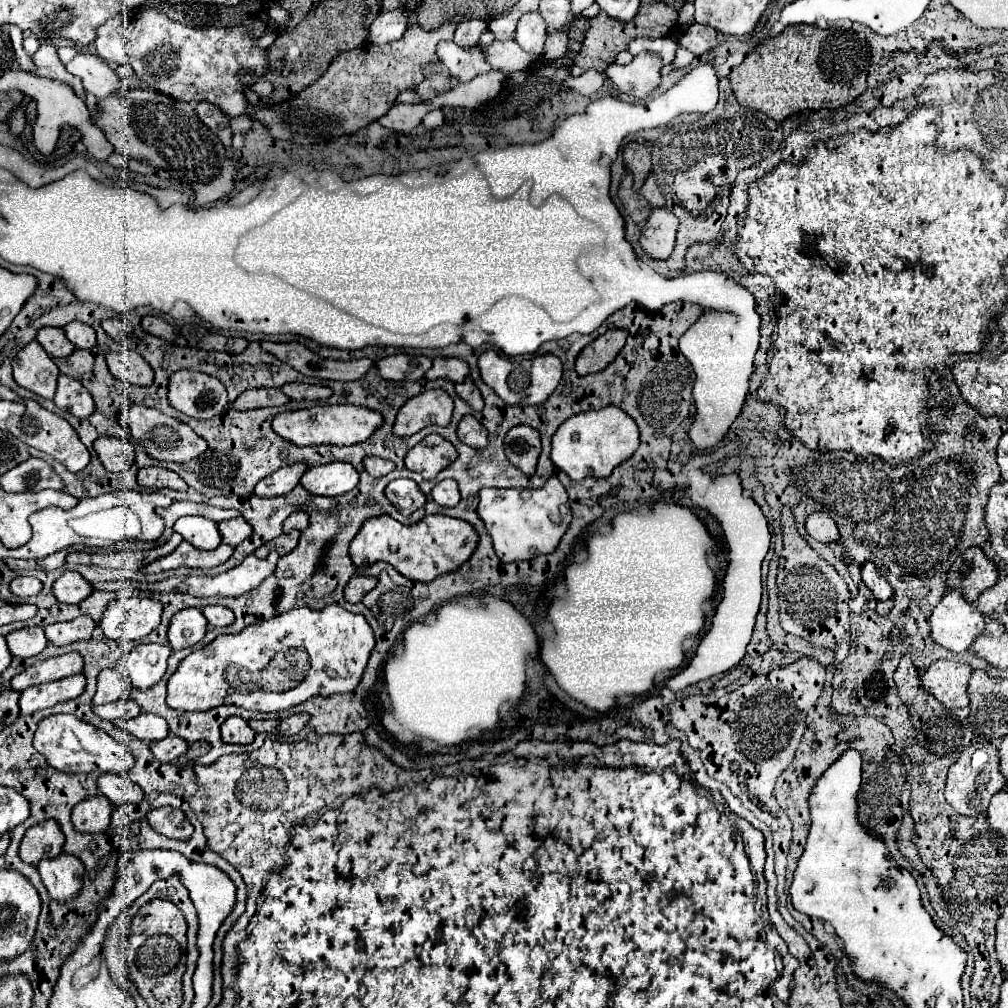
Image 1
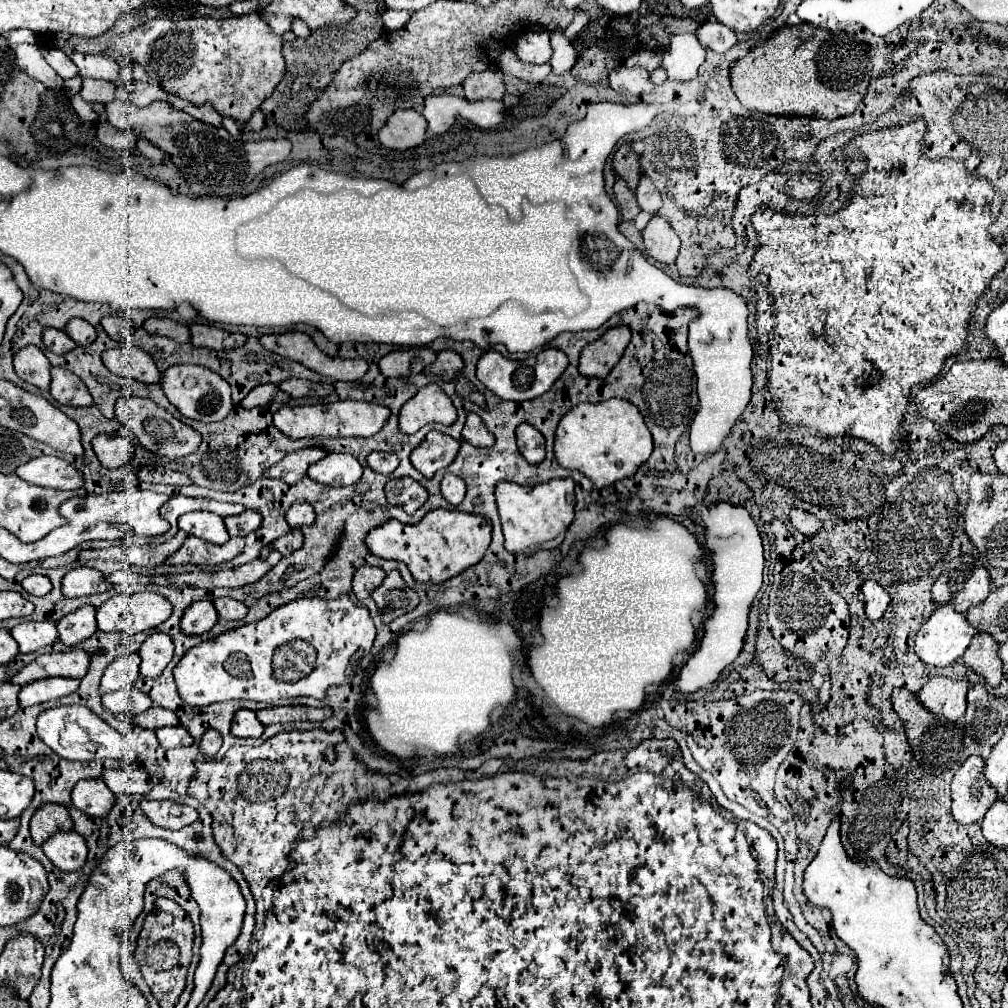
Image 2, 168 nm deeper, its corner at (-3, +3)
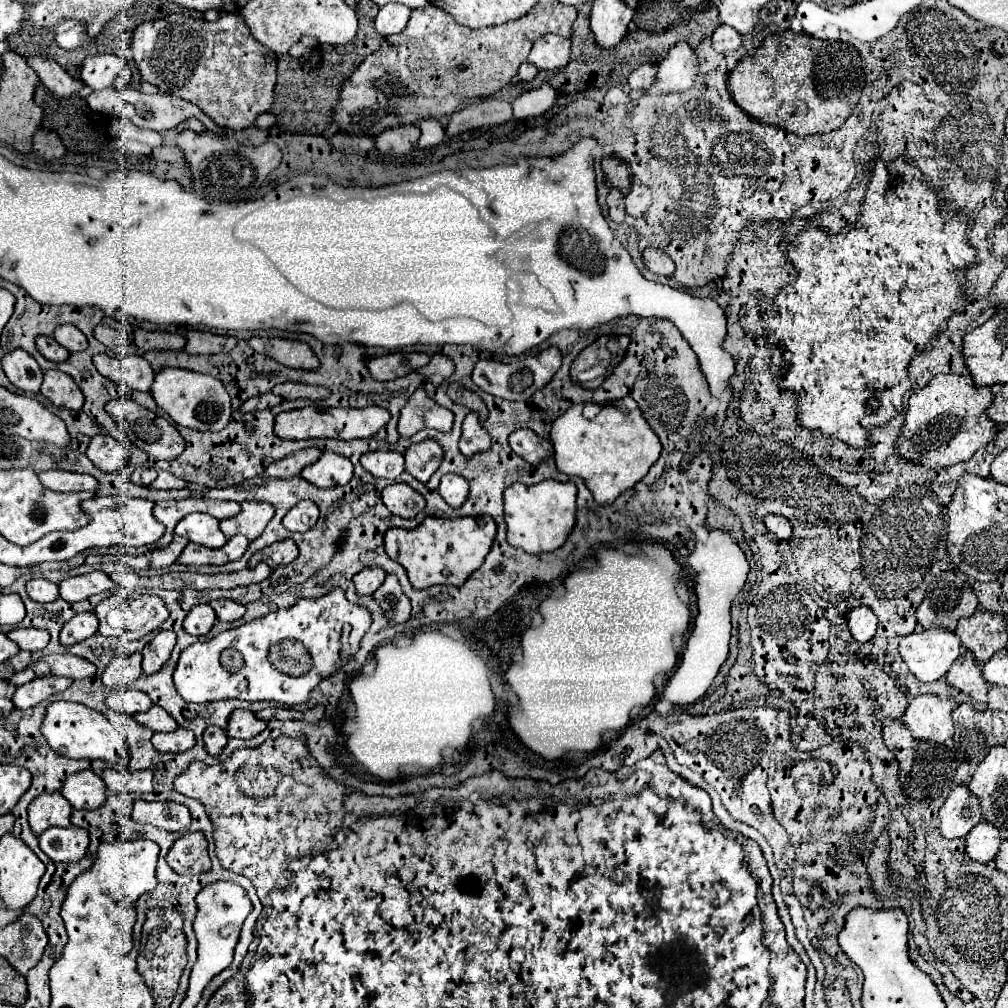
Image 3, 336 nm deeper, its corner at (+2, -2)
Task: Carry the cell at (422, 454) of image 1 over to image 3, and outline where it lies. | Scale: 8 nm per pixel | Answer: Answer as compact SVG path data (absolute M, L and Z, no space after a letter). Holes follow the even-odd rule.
M426 439L418 445L412 445L406 453L406 471L416 477L422 483L428 483L428 479L434 475L434 471L440 467L444 459L442 447L434 439Z

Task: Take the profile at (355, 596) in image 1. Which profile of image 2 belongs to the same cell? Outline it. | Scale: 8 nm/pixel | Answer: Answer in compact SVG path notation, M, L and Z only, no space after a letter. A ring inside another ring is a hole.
M361 566L355 576L353 576L353 594L359 600L365 600L371 596L371 592L383 582L385 572L381 568L371 568L371 566Z

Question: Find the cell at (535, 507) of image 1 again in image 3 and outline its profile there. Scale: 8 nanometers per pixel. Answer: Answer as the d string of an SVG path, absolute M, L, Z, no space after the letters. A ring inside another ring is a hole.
M544 479L536 485L514 483L504 491L504 517L508 525L508 543L528 553L554 551L562 547L576 523L576 485Z

